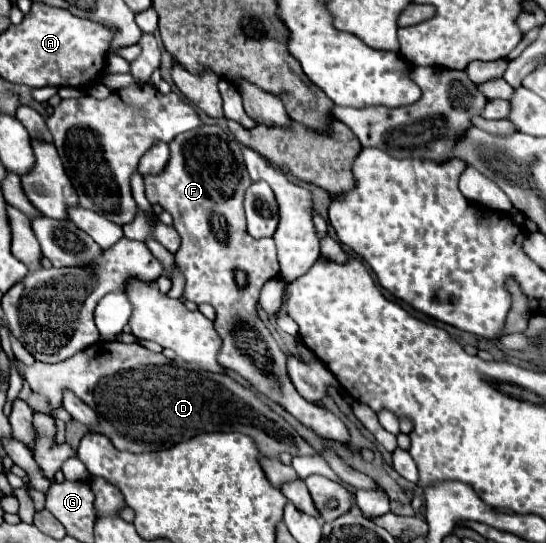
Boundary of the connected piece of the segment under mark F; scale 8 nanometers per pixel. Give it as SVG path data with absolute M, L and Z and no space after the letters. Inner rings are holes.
M199 126L179 134L171 144L167 168L157 176L145 176L145 194L151 204L159 204L173 216L173 226L181 236L181 248L175 252L175 266L185 278L183 298L195 304L211 304L217 312L221 350L217 362L225 370L243 376L257 392L281 404L303 426L311 428L319 438L349 444L345 424L329 410L307 402L293 386L287 374L283 350L257 314L257 300L263 284L279 276L279 262L273 238L253 240L247 232L243 198L251 186L241 146L219 126ZM235 272L245 274L245 282L237 284Z

